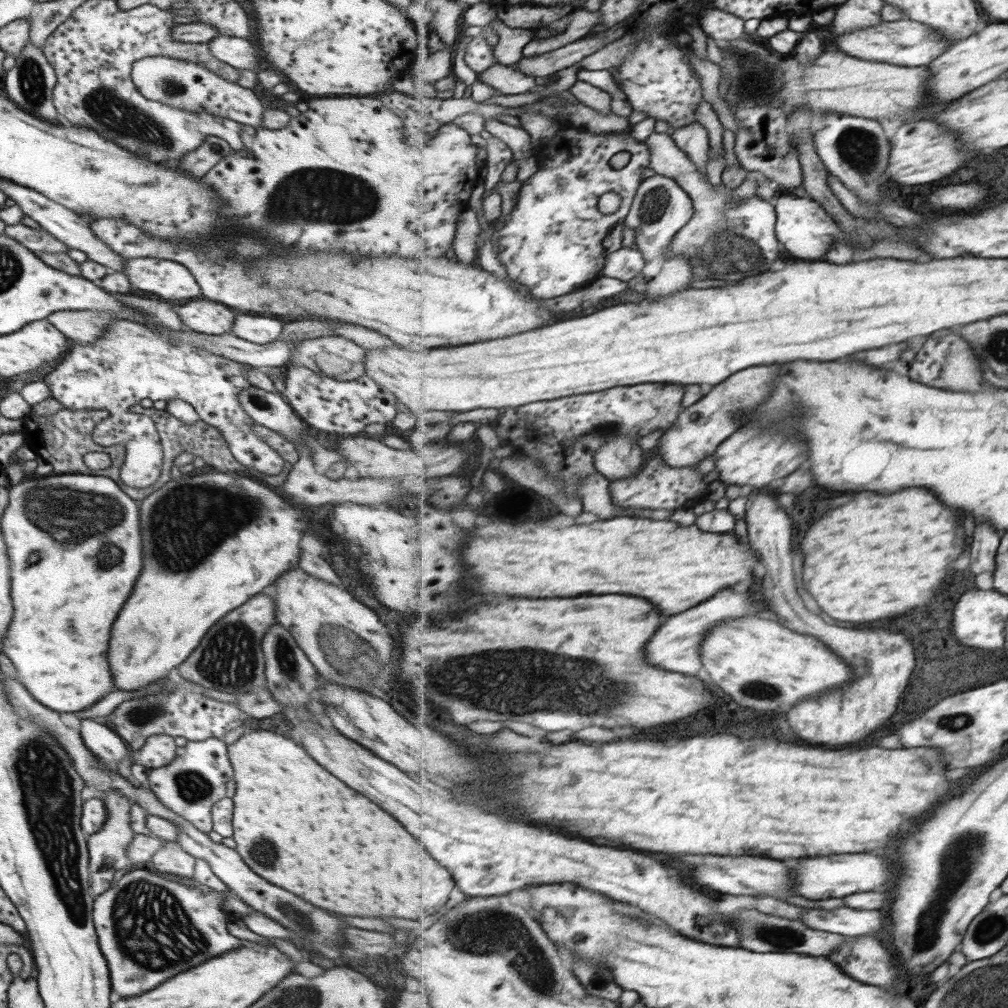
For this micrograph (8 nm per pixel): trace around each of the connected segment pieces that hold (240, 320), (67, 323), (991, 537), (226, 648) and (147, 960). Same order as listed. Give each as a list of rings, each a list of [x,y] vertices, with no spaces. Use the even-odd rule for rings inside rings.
[[[235,312],[235,319],[229,333],[237,338],[261,345],[276,341],[283,325],[284,323],[278,318],[264,318],[261,315]]]
[[[59,310],[49,314],[46,318],[51,326],[54,326],[69,342],[77,344],[92,344],[96,338],[102,336],[104,328],[110,322],[118,320],[109,312],[91,312],[83,310],[81,312],[65,312]]]
[[[977,524],[975,528],[975,542],[971,552],[971,572],[983,574],[983,572],[995,572],[995,556],[997,548],[1001,544],[1001,536],[997,530],[993,530],[993,524]]]
[[[256,594],[241,606],[222,616],[201,638],[189,658],[179,664],[174,672],[203,688],[228,692],[249,692],[264,686],[264,658],[260,642],[266,630],[276,622],[272,596]]]
[[[141,866],[131,868],[105,892],[94,895],[92,924],[108,968],[110,989],[119,999],[137,996],[155,988],[159,982],[165,982],[173,974],[239,948],[243,940],[228,933],[227,924],[231,917],[224,911],[223,899],[217,891],[201,893],[199,889],[162,878]],[[169,916],[173,916],[173,924]],[[99,924],[105,924],[105,928]]]

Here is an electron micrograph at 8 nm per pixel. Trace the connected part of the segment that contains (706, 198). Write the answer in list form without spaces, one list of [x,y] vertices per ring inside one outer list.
[[[666,132],[651,133],[645,142],[652,152],[650,172],[673,178],[681,188],[689,193],[693,200],[695,214],[691,222],[673,236],[665,258],[675,255],[687,255],[697,278],[719,278],[721,281],[747,280],[751,276],[761,276],[769,272],[781,256],[785,256],[785,244],[781,244],[776,233],[778,219],[774,200],[763,201],[754,196],[742,204],[732,202],[732,190],[723,184],[715,187],[709,184],[707,177],[679,148],[672,135]]]

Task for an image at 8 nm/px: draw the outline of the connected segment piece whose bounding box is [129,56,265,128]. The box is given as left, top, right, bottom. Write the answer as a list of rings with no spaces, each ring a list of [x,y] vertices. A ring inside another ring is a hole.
[[[147,56],[135,60],[129,71],[129,78],[134,87],[147,100],[155,100],[159,104],[179,108],[183,112],[205,112],[217,116],[221,120],[238,122],[240,125],[249,124],[254,128],[260,126],[265,108],[257,100],[251,89],[238,86],[227,80],[217,77],[197,65],[191,60],[177,60],[165,56]]]

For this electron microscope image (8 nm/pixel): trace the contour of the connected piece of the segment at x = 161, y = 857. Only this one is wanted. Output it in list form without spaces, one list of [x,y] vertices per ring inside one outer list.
[[[176,841],[165,842],[150,858],[153,868],[159,873],[175,874],[181,878],[192,878],[194,856],[182,851]]]

